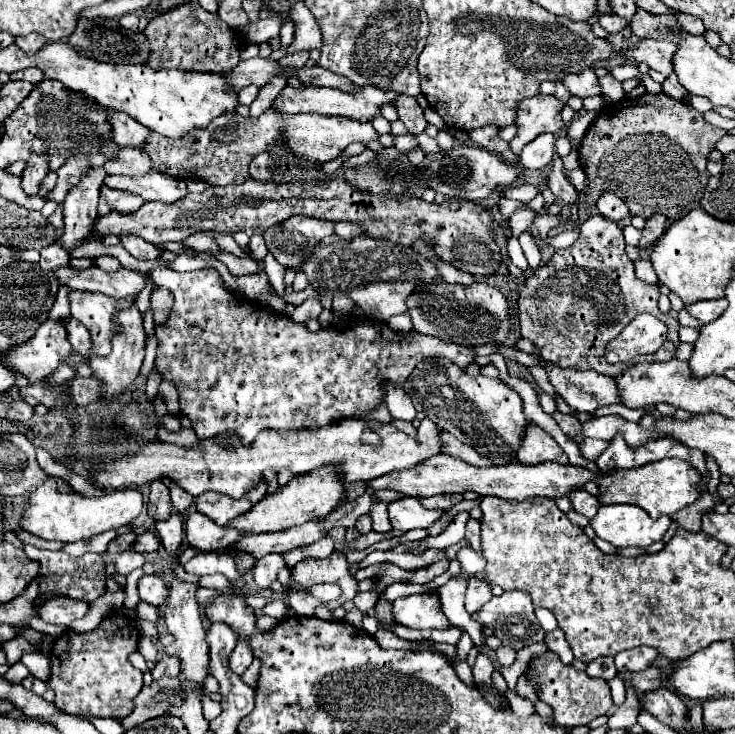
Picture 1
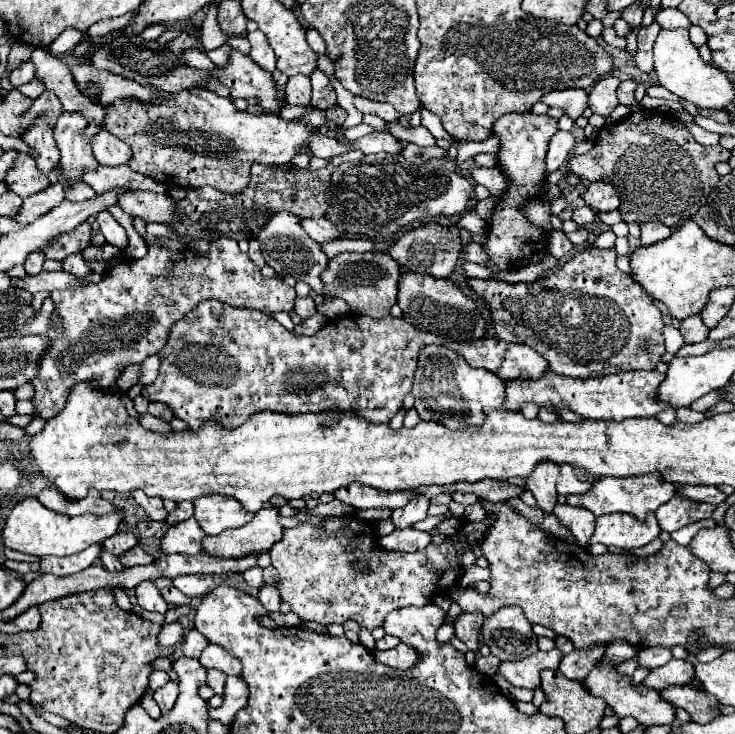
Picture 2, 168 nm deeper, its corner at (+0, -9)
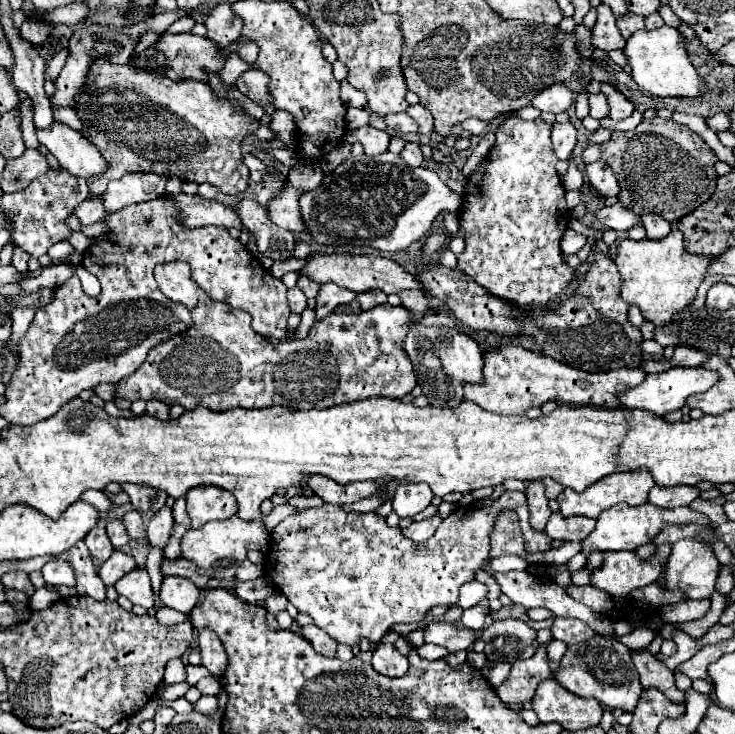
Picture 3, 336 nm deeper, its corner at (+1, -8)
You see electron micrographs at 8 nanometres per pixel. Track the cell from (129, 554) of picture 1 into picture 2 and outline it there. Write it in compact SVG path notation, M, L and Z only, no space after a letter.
M103 551L103 555L101 555L101 561L103 561L103 565L109 569L109 571L123 571L125 569L125 565L115 557L115 555L111 555L111 553L107 553L107 551Z

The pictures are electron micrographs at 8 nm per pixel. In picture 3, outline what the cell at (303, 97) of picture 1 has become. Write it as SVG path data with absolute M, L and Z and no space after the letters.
M162 32L158 42L152 46L158 52L166 54L164 74L172 80L194 78L206 82L208 76L204 70L218 74L224 66L224 60L216 56L218 46L212 44L208 38L200 38L194 34Z

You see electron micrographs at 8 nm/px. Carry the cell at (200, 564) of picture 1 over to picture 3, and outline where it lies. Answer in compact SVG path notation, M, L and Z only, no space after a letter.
M164 576L158 598L160 598L162 606L174 608L174 610L184 612L184 614L190 614L192 608L200 600L200 590L188 578Z

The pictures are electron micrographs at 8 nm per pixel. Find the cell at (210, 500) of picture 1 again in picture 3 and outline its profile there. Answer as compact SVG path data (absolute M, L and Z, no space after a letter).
M196 486L184 498L192 528L202 528L210 520L226 520L238 510L236 498L216 486Z

